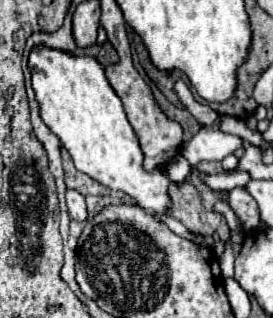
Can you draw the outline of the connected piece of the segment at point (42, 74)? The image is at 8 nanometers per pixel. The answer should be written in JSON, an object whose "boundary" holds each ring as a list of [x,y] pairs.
{"boundary":[[[34,46],[28,56],[28,66],[30,66],[30,74],[32,74],[32,90],[34,90],[38,106],[40,106],[40,116],[42,116],[44,124],[60,138],[62,146],[70,152],[74,166],[80,172],[92,176],[96,182],[132,196],[138,202],[138,206],[142,206],[152,216],[162,214],[166,210],[166,206],[170,204],[170,198],[166,194],[168,184],[170,184],[168,172],[166,172],[166,168],[154,170],[154,172],[146,172],[142,168],[144,156],[142,156],[138,138],[126,118],[122,100],[110,86],[100,62],[94,56],[74,56],[70,52],[54,50],[50,46]]]}

